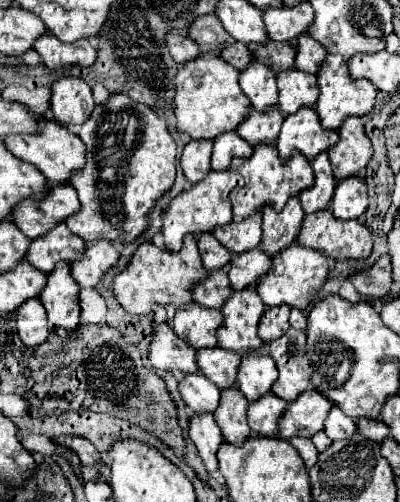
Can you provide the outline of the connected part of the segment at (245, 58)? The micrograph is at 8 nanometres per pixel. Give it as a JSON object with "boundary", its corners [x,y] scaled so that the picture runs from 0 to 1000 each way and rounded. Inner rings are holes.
{"boundary":[[[588,84],[588,88],[568,92],[568,96],[558,96],[558,100],[553,100],[553,112],[558,112],[578,131],[588,131],[593,139],[598,139],[598,135],[613,135],[613,131],[628,124],[628,104],[623,104],[623,96],[618,96],[608,84]]]}

